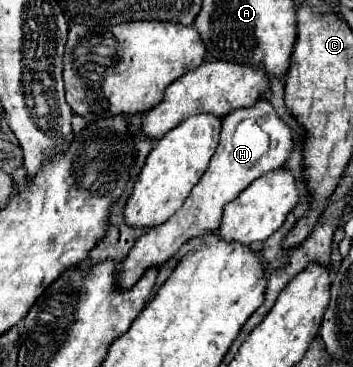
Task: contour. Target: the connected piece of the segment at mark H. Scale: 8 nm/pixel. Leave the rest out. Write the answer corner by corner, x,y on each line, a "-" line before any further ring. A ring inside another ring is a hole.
263,99
257,101
251,109
235,109
223,119
223,129
221,129
221,139
215,155
211,157
211,163
199,183
191,189
191,195
185,199
183,207
169,217
169,221
147,229
145,235
141,235
125,261
121,263
121,273
119,273
119,285
129,289
137,283
137,279
155,265
163,265
173,253
181,249
181,245
197,235
203,235
205,231
215,231
221,223
223,207
237,199
237,195
247,189
257,177
265,175
267,171
279,169
285,165
285,161
291,155
293,149
293,135
291,127
279,119
275,113
273,105
-
259,129
263,135
259,135

